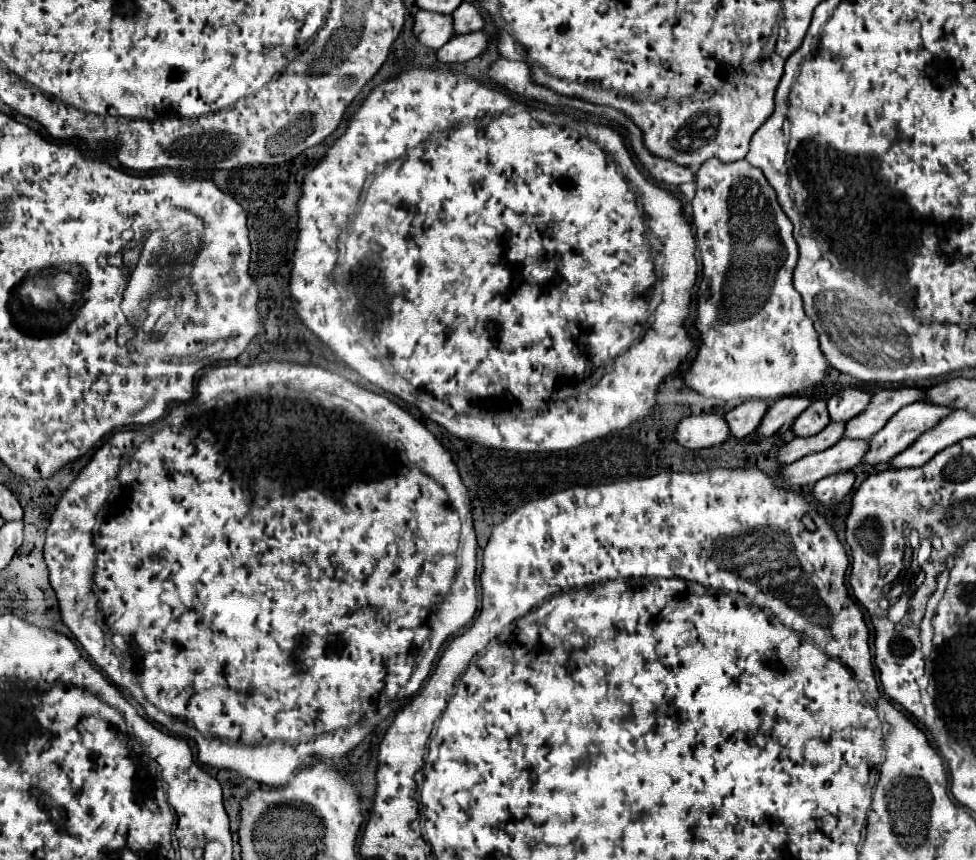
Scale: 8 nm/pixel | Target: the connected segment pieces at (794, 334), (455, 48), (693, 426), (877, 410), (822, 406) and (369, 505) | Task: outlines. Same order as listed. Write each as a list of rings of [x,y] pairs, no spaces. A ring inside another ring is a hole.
[[[707,160],[707,164],[703,164],[697,170],[695,178],[697,178],[697,194],[691,202],[691,206],[693,206],[693,224],[697,228],[697,246],[701,250],[701,260],[703,260],[703,280],[697,290],[695,326],[701,332],[701,348],[699,348],[699,354],[697,354],[689,374],[685,376],[685,384],[689,388],[701,392],[703,396],[713,396],[713,398],[729,402],[729,400],[751,400],[751,398],[767,400],[767,398],[775,398],[781,394],[795,394],[795,392],[803,392],[809,386],[821,382],[825,378],[827,360],[819,348],[819,340],[817,340],[813,322],[803,312],[803,300],[791,282],[793,268],[797,264],[797,242],[793,238],[793,226],[791,226],[789,218],[785,216],[785,212],[781,210],[781,206],[775,198],[775,190],[769,186],[763,172],[753,168],[747,160],[737,160],[737,162],[729,162],[729,164],[723,164],[721,160]]]
[[[469,32],[469,34],[457,34],[453,36],[443,48],[437,50],[437,58],[445,64],[451,62],[467,62],[481,52],[487,50],[491,36],[487,32]]]
[[[701,414],[683,418],[677,426],[677,442],[685,448],[711,448],[731,436],[729,424],[721,414]]]
[[[901,386],[901,388],[883,388],[875,392],[867,410],[863,410],[861,416],[855,416],[847,422],[845,438],[869,440],[889,422],[891,416],[895,416],[903,406],[913,404],[917,400],[925,400],[923,388]]]
[[[815,400],[793,424],[793,432],[795,436],[815,436],[817,432],[821,432],[827,424],[831,422],[831,418],[827,416],[827,404],[825,400]]]
[[[277,360],[255,362],[249,366],[211,366],[197,382],[197,396],[193,406],[201,412],[191,412],[191,416],[175,420],[171,428],[117,432],[117,438],[111,436],[107,442],[101,444],[101,448],[95,450],[87,466],[83,466],[79,476],[59,498],[51,516],[43,550],[49,568],[49,582],[57,594],[61,618],[79,640],[83,650],[115,686],[127,690],[131,698],[147,710],[147,716],[151,720],[161,720],[159,724],[167,726],[169,732],[193,738],[199,748],[197,758],[201,764],[231,770],[243,778],[251,778],[259,784],[275,788],[289,782],[293,772],[301,770],[301,766],[309,766],[315,756],[317,760],[339,760],[353,748],[357,748],[359,742],[369,734],[353,734],[345,730],[359,724],[367,724],[369,728],[371,724],[377,726],[387,714],[393,712],[395,700],[413,696],[421,682],[427,678],[427,672],[431,672],[433,660],[445,638],[459,634],[473,620],[479,601],[475,582],[477,540],[473,530],[469,492],[449,452],[425,426],[421,426],[421,422],[417,422],[411,414],[407,414],[381,394],[373,394],[349,382],[347,378],[319,366],[289,364]],[[392,440],[399,440],[405,446],[405,458],[399,454],[395,444],[391,446]],[[119,474],[125,474],[127,490],[131,490],[131,486],[135,484],[135,496],[129,496],[129,500],[133,502],[131,512],[127,512],[125,518],[101,518],[103,522],[99,526],[99,538],[97,544],[93,544],[91,528],[97,524],[101,506],[113,492]]]

